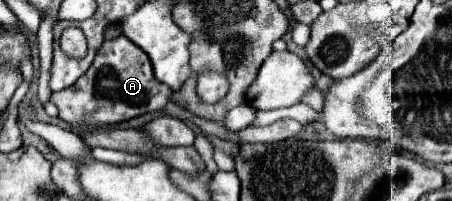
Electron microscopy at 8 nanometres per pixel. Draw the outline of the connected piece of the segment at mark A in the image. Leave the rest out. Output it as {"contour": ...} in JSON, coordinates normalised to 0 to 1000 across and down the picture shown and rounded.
{"contour":[[[281,179],[232,199],[219,239],[197,348],[153,438],[113,468],[113,498],[131,537],[131,587],[162,627],[250,627],[299,577],[347,557],[374,507],[378,438],[347,408],[330,279],[303,239]]]}

